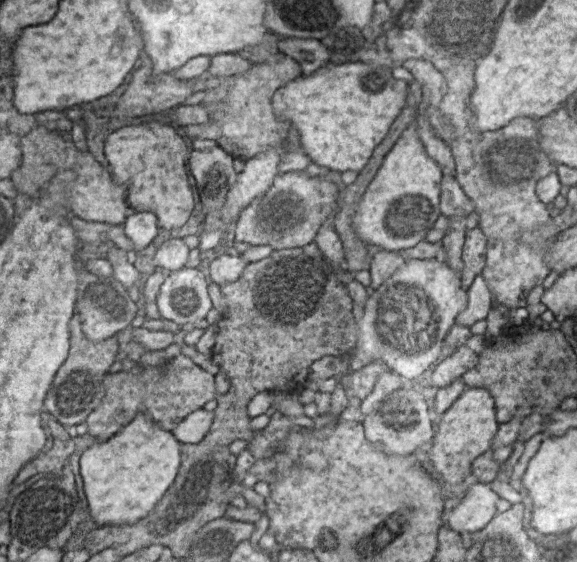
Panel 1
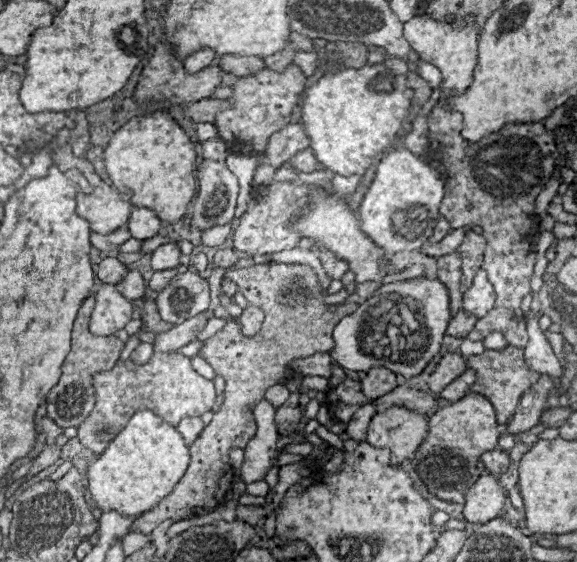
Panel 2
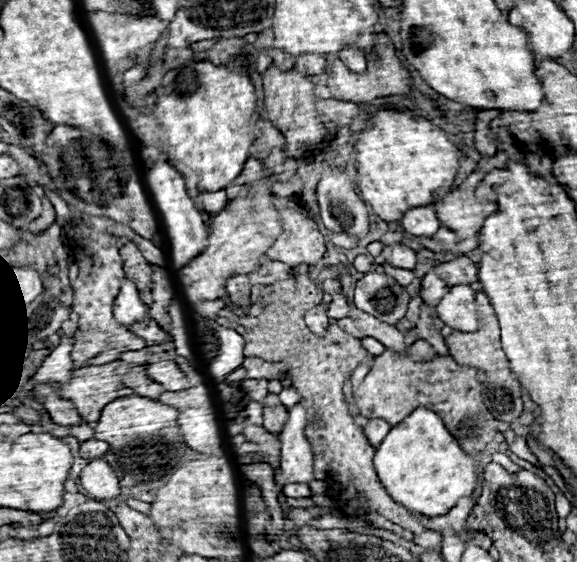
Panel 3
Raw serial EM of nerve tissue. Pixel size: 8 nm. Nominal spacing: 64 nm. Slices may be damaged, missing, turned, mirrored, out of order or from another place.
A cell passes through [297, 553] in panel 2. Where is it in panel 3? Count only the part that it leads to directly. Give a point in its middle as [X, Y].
[259, 546]

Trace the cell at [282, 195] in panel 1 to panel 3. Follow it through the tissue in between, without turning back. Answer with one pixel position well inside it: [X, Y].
[301, 243]

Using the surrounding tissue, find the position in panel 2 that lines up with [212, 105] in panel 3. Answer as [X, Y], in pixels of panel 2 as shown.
[357, 103]

